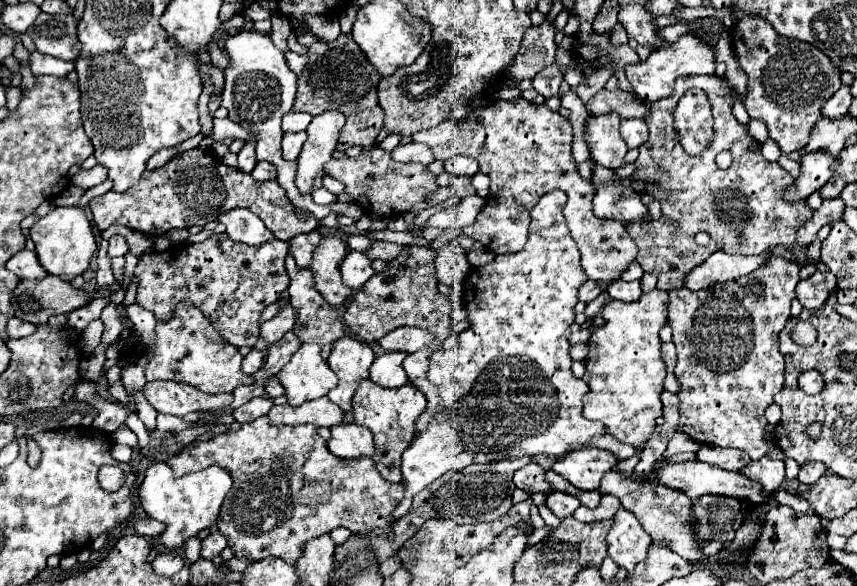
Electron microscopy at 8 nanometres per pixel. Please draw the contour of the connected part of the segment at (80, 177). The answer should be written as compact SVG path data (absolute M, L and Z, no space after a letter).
M95 165L91 169L81 169L77 175L71 177L71 185L81 187L81 189L91 189L107 179L107 169L103 165Z

